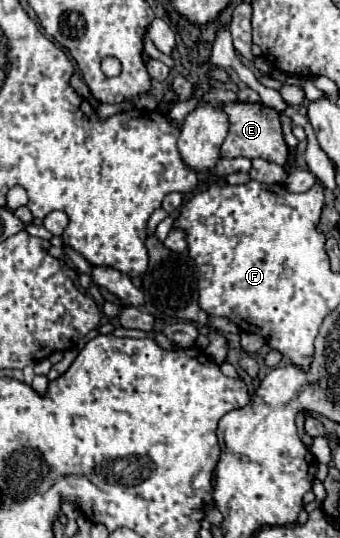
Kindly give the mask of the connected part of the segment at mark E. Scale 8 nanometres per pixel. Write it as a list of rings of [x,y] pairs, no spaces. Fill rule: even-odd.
[[[225,103],[221,109],[229,115],[229,135],[225,143],[221,145],[221,157],[247,157],[247,159],[267,159],[279,165],[287,163],[289,149],[283,141],[283,131],[281,131],[281,121],[279,113],[271,107],[265,107],[261,103]]]

